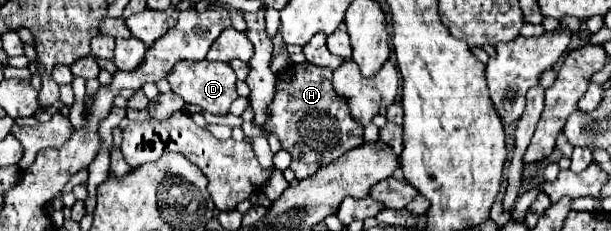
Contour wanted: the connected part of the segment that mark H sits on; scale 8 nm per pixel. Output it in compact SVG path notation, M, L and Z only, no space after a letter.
M311 63L289 65L277 79L277 93L271 103L271 115L265 133L275 133L281 147L293 159L317 165L329 165L349 149L363 145L363 127L351 117L347 101L333 91L331 71Z

